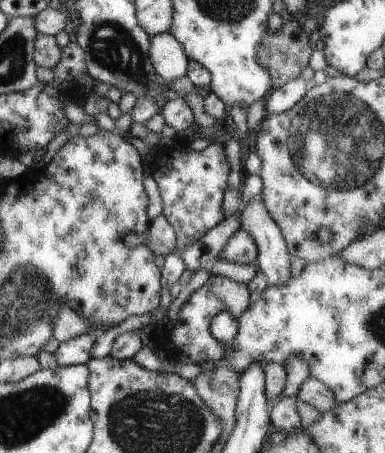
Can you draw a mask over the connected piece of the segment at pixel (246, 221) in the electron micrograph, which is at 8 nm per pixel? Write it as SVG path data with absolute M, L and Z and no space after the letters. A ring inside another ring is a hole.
M261 196L253 197L245 205L241 217L239 217L240 230L244 230L253 240L257 251L257 266L256 269L263 272L267 277L269 285L274 284L283 286L292 274L290 273L290 254L285 244L283 235L277 226L273 217L266 209L265 203L262 201Z

